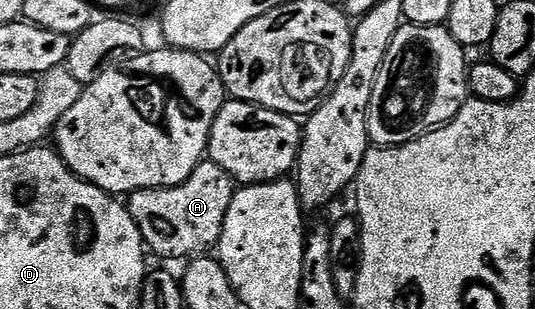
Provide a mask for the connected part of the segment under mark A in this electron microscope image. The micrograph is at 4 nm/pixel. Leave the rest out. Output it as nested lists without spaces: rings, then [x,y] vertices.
[[[205,160],[177,186],[155,186],[153,190],[135,190],[127,195],[126,205],[138,232],[142,232],[144,245],[160,258],[191,260],[204,256],[211,248],[219,247],[226,212],[238,189],[237,183],[218,164]]]

